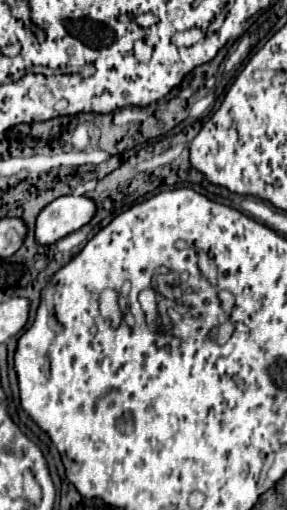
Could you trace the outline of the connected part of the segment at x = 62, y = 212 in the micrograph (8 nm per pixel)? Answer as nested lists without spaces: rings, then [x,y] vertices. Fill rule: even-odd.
[[[60,196],[50,202],[36,220],[36,240],[40,244],[54,244],[70,232],[88,224],[96,214],[96,204],[88,196]]]

